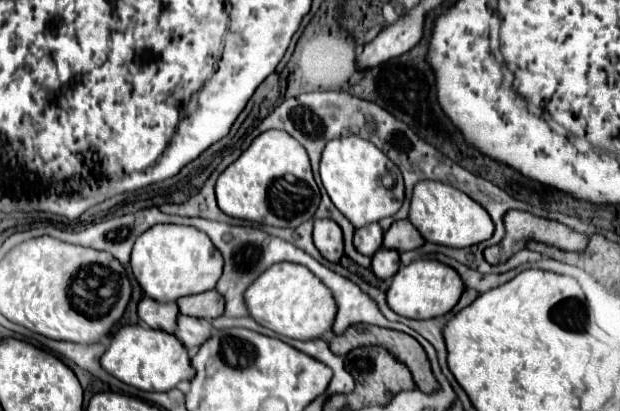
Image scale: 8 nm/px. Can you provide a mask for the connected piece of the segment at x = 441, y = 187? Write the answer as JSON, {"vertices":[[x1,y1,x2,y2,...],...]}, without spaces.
{"vertices":[[433,180,415,184,409,220,427,242,443,244,451,248,469,248,473,244,485,242,493,236,495,230,493,220,487,216,483,206,471,200,465,192,459,192,453,186,447,186,443,182,433,182]]}

